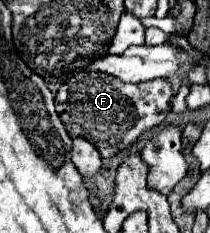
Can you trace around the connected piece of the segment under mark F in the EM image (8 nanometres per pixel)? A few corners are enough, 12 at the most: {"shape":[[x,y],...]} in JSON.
{"shape":[[77,73],[55,95],[101,157],[165,121],[167,79]]}

